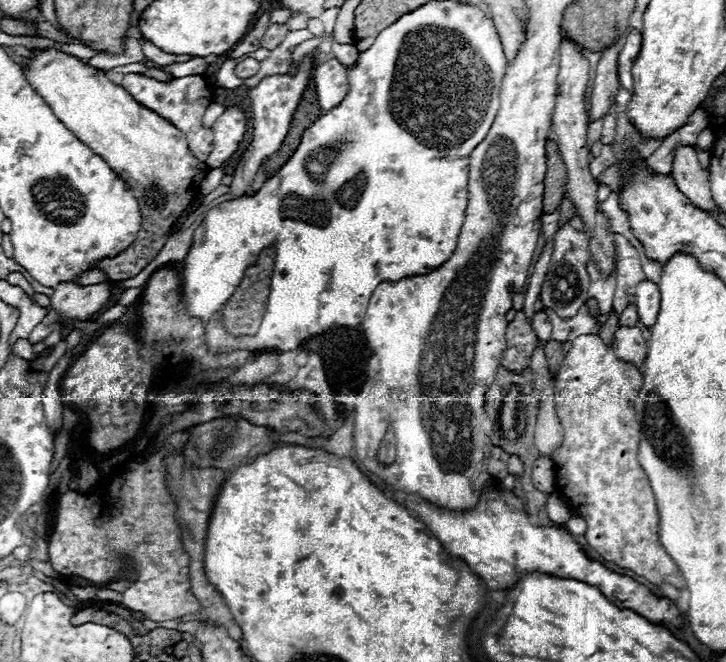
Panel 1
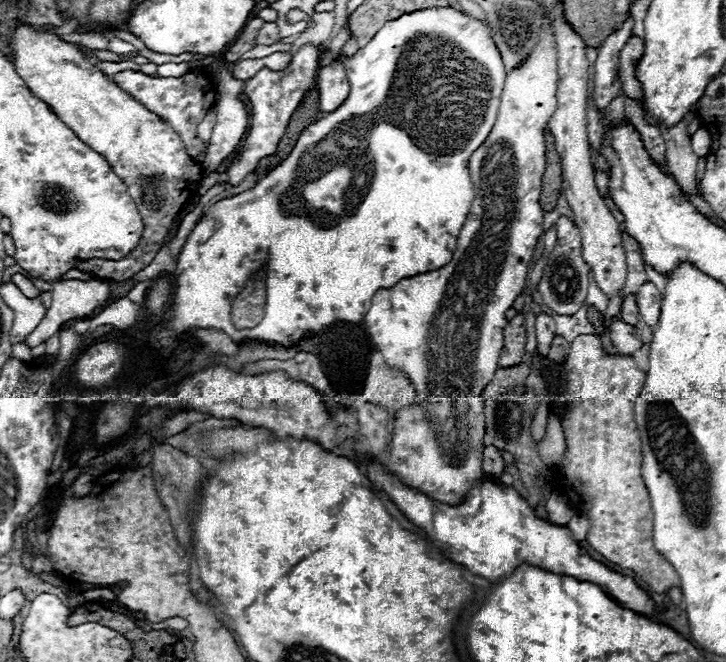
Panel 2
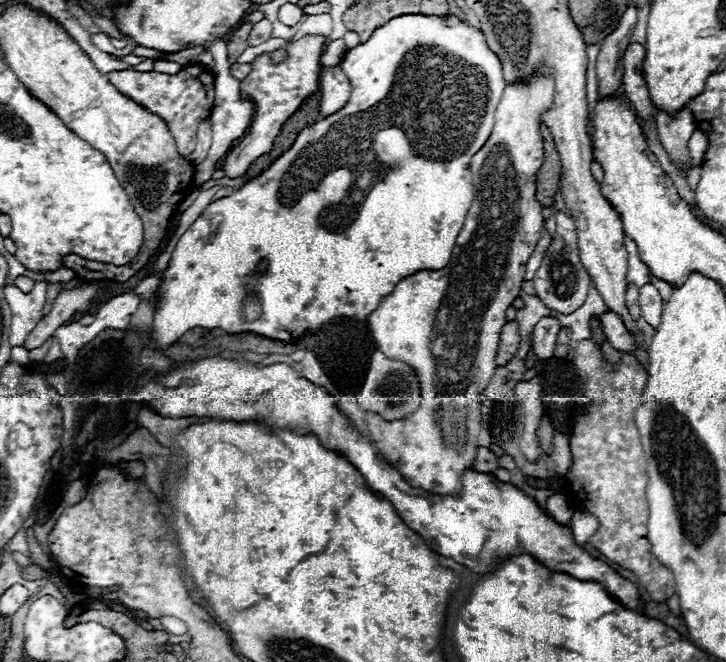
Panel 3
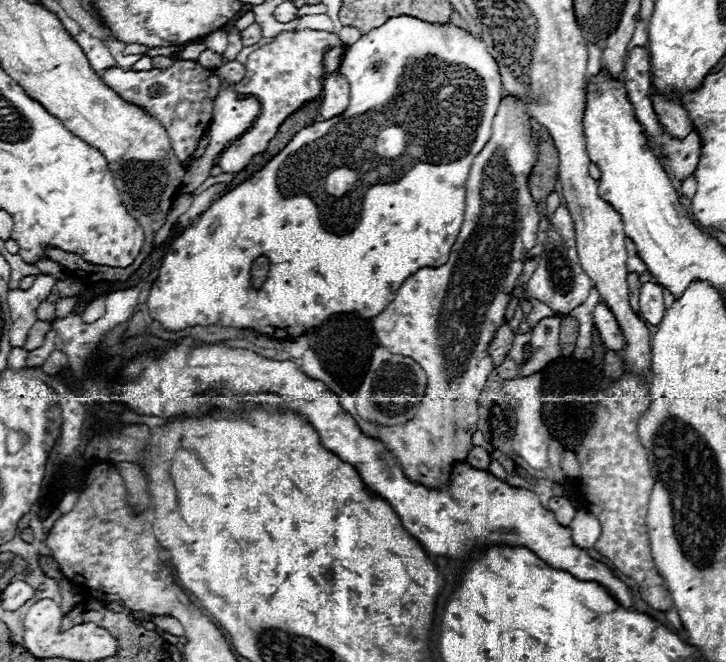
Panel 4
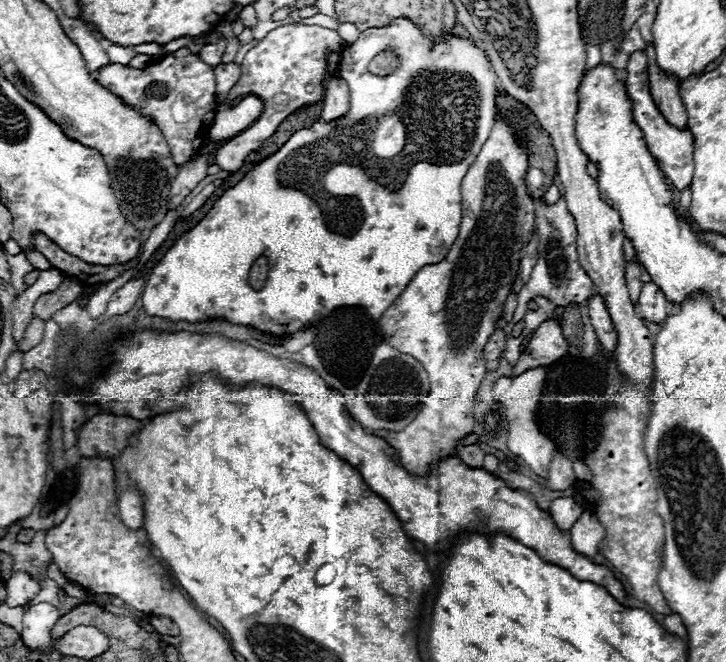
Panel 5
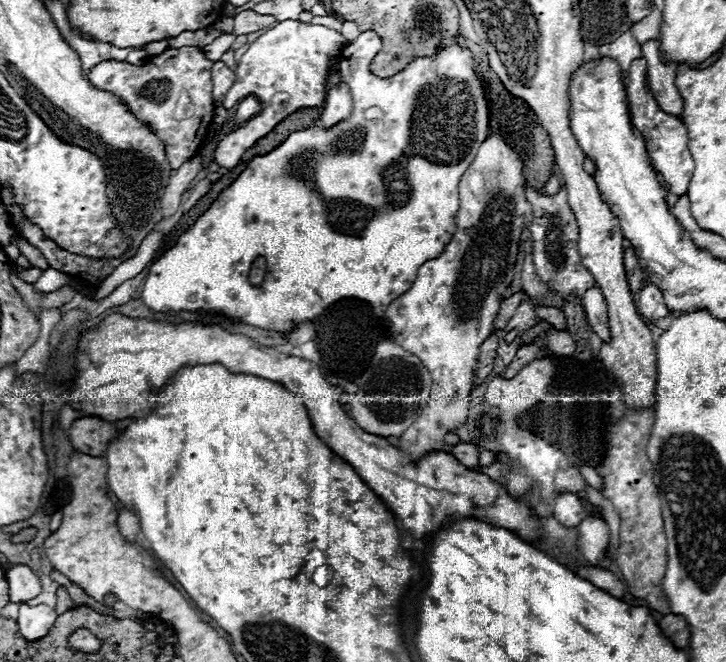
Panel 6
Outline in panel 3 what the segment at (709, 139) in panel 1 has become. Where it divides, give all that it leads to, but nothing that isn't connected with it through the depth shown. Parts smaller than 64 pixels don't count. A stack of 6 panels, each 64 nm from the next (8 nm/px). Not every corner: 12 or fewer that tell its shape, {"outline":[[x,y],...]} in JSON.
{"outline":[[696,130],[688,140],[690,168],[702,164],[708,138]]}

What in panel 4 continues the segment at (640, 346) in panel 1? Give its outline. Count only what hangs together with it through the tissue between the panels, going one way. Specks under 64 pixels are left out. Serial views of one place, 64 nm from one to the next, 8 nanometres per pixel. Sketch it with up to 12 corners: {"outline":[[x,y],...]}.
{"outline":[[598,302],[592,316],[608,350],[620,352],[624,336],[614,314]]}

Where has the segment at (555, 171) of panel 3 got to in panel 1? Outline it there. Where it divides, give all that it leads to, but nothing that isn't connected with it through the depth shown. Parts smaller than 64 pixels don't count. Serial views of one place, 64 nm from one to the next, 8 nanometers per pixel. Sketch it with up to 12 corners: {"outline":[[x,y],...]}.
{"outline":[[546,142],[544,212],[554,212],[566,192],[566,166],[558,146]]}

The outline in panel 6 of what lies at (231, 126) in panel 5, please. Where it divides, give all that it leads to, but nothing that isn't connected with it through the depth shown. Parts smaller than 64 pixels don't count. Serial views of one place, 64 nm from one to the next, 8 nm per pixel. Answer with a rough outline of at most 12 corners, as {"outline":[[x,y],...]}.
{"outline":[[244,98],[228,124],[246,122],[250,114],[258,114],[260,102]]}

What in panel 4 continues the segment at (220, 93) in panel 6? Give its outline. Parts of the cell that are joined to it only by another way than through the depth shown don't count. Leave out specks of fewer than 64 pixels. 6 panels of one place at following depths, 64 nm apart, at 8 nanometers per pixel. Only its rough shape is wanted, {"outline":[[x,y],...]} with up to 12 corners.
{"outline":[[232,60],[216,68],[224,84],[244,78],[244,64]]}

